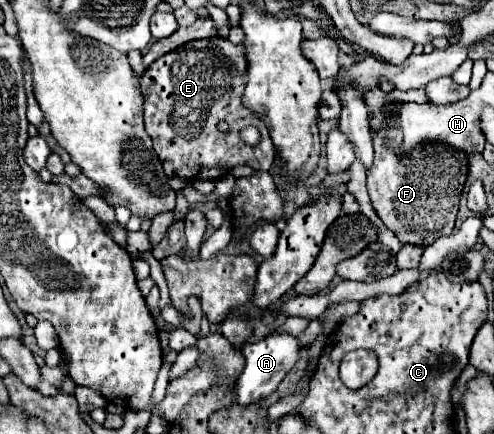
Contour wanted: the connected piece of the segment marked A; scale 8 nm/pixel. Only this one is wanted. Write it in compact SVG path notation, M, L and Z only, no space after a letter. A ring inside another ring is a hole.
M272 334L256 344L246 344L242 350L242 354L246 358L246 366L240 374L240 378L236 380L236 402L240 406L250 406L250 404L256 404L258 400L262 400L264 396L272 394L278 388L278 384L282 382L282 378L296 364L296 360L300 356L298 350L300 350L298 340L292 338L290 334Z

